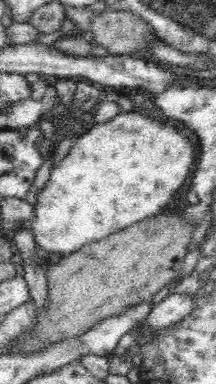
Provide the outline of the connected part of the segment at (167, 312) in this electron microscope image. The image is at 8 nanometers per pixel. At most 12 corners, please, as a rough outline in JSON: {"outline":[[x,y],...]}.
{"outline":[[169,294],[153,305],[144,325],[165,329],[193,311],[196,296]]}

